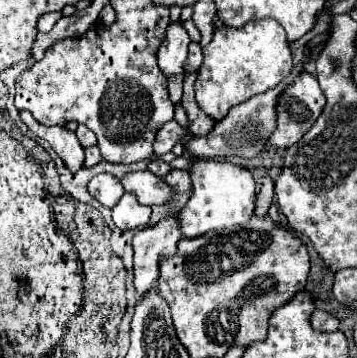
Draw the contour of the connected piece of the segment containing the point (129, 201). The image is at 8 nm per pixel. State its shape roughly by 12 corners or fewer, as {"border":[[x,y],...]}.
{"border":[[124,193],[112,207],[118,229],[138,229],[148,223],[150,207]]}

